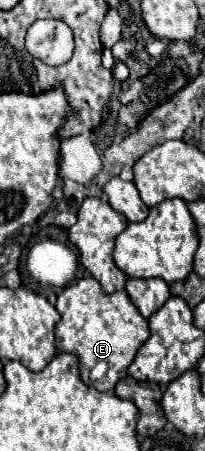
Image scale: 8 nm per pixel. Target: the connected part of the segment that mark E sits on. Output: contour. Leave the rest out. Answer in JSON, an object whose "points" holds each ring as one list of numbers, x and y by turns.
{"points":[[93,277,79,279,67,285,57,297,55,307,61,315,61,321,55,325,57,347,79,357,81,379,85,385,99,391,113,391,117,381,127,375,139,347,151,335,147,319,169,297,169,285,163,279,127,279,125,289,115,293,103,293,99,281]]}

